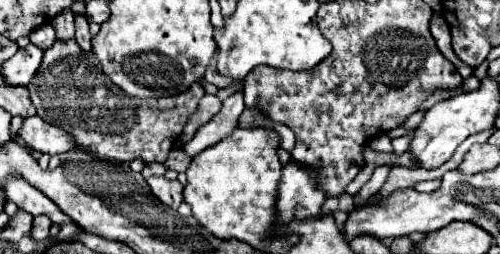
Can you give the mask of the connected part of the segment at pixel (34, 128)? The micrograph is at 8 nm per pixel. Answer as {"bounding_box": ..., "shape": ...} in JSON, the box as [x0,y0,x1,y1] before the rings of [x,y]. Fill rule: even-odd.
{"bounding_box":[19,115,77,155],"shape":[[[37,115],[23,119],[19,139],[27,143],[27,147],[41,153],[49,153],[49,155],[61,155],[77,147],[75,137],[71,133],[61,131],[59,127],[43,121]]]}

